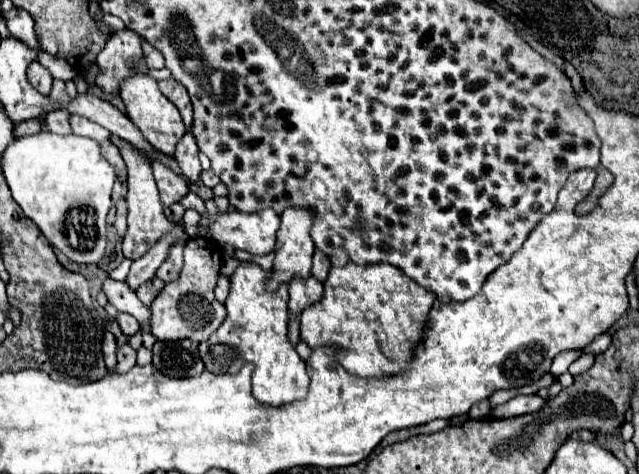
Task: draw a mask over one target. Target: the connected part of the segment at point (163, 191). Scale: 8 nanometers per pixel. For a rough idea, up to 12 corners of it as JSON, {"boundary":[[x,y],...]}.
{"boundary":[[153,162],[163,206],[179,202],[189,192],[183,176]]}

